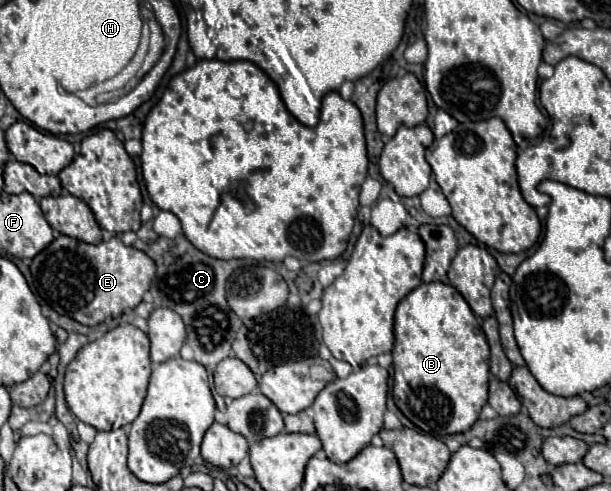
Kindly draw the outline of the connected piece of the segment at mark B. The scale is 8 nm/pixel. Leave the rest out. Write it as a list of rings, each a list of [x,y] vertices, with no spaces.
[[[439,281],[421,283],[397,305],[393,371],[395,405],[421,431],[435,437],[465,433],[479,419],[489,389],[489,345],[477,317],[455,287]]]

